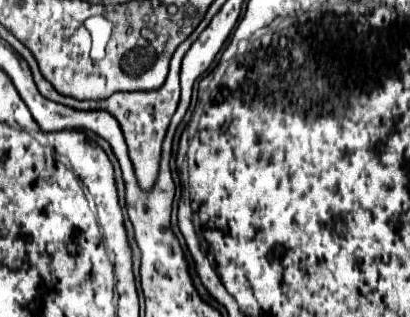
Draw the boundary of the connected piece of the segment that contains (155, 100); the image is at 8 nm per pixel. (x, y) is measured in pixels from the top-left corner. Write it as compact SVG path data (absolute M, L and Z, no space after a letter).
M183 42L173 58L171 58L171 64L169 64L169 76L165 80L165 84L159 88L159 90L151 90L151 92L117 92L117 94L111 94L107 100L75 100L75 98L69 98L69 96L63 96L59 94L39 72L37 68L37 62L33 60L33 56L27 52L27 56L23 56L23 60L27 60L31 72L33 72L33 78L35 78L35 84L39 88L39 92L57 102L57 104L63 104L63 106L71 106L71 108L77 108L77 110L107 110L111 112L119 124L121 124L121 130L123 130L123 136L125 136L125 142L129 146L129 156L131 156L131 162L135 166L135 174L137 174L137 180L139 180L139 186L143 190L149 190L157 178L157 170L159 170L159 156L161 156L161 142L165 138L165 132L167 132L167 126L169 126L169 120L179 104L179 68L181 68L181 58L183 54L187 52L187 42Z

